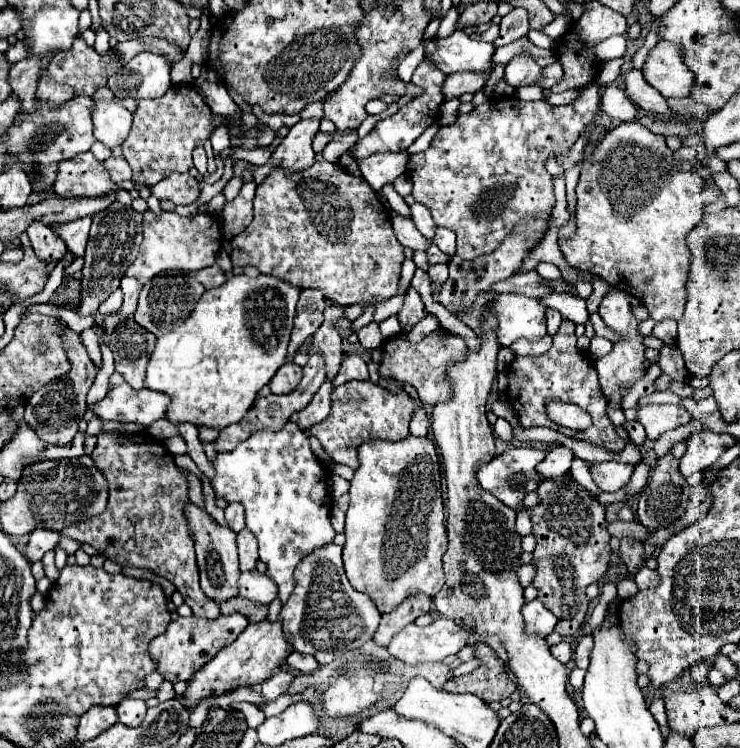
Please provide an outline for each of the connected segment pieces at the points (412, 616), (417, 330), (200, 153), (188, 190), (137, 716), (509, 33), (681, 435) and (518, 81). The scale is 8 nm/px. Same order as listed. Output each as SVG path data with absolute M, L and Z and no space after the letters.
M414 595L408 601L404 601L400 607L396 607L392 613L382 615L382 621L374 633L374 641L382 647L386 647L390 643L390 639L404 629L406 625L414 623L418 615L428 613L432 605L432 599L428 595Z
M426 315L410 333L406 333L406 337L408 337L408 341L420 341L420 339L424 339L426 335L434 333L436 329L440 329L438 319L436 319L434 315Z
M202 145L196 147L196 151L194 151L194 167L198 169L200 175L208 173L208 157L206 157L206 151Z
M176 173L152 187L156 199L168 199L176 205L190 205L200 197L200 185L190 173Z
M122 699L116 705L116 713L118 713L118 721L126 727L140 727L140 723L144 721L146 715L146 703L142 699Z
M512 9L502 21L500 21L500 33L492 41L494 47L508 45L528 33L528 13L524 9Z
M694 420L674 430L662 434L654 443L656 458L664 456L676 443L688 438L691 434L699 432L702 428L695 427Z
M522 51L512 57L512 61L506 65L506 81L512 87L520 85L532 85L541 79L542 68L530 57L528 51Z

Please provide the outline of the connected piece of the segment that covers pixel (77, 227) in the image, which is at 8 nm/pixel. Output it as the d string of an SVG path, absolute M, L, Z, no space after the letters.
M82 217L82 219L58 225L56 235L66 243L68 251L72 251L76 257L84 255L84 249L86 249L86 243L88 243L90 223L92 223L90 217Z

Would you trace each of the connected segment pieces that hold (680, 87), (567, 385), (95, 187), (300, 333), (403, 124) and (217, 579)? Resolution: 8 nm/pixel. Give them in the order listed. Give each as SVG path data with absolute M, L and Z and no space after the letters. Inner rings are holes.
M660 41L642 67L642 75L662 97L692 97L694 75L680 59L680 47Z
M564 319L558 333L554 335L552 347L544 355L514 357L507 373L508 389L506 389L506 397L508 397L508 403L516 409L516 415L520 419L522 427L532 427L532 425L548 427L548 429L564 433L570 439L590 441L592 445L604 447L606 451L620 453L626 447L626 443L616 435L614 425L606 415L608 401L606 401L606 397L602 393L602 387L598 383L596 367L590 361L590 357L586 357L578 351L574 327L576 325L572 321ZM546 401L566 401L566 403L574 403L574 405L582 407L592 417L592 427L588 427L584 431L574 431L574 429L566 429L562 425L556 425L546 415Z
M90 151L76 159L64 161L58 167L54 191L60 197L104 197L116 189L102 161Z
M302 289L298 305L296 305L296 319L294 319L290 345L288 345L288 361L294 359L294 355L306 343L306 339L312 337L316 329L322 325L324 307L326 307L326 299L320 291Z
M420 63L420 67L414 71L414 77L412 77L412 83L418 85L420 89L424 89L424 93L420 97L414 97L410 103L406 103L404 107L400 107L400 111L384 121L378 121L376 127L362 139L358 139L358 143L350 149L352 157L354 159L366 159L374 153L380 153L380 151L392 151L392 153L398 153L398 151L406 151L422 133L426 127L430 127L434 121L436 121L436 115L438 115L438 109L444 101L444 95L442 95L442 83L444 83L444 75L440 75L440 71L436 71L436 67L428 67L428 63Z
M188 503L188 507L186 507L186 517L188 517L188 525L192 529L192 537L194 537L194 543L196 543L196 557L198 557L202 591L206 593L206 597L210 597L216 603L238 597L240 569L238 569L236 533L226 529L226 527L220 527L216 521L210 519L210 515L206 511L198 509L192 503Z

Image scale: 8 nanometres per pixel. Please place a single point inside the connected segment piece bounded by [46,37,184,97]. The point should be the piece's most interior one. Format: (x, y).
(82, 68)

